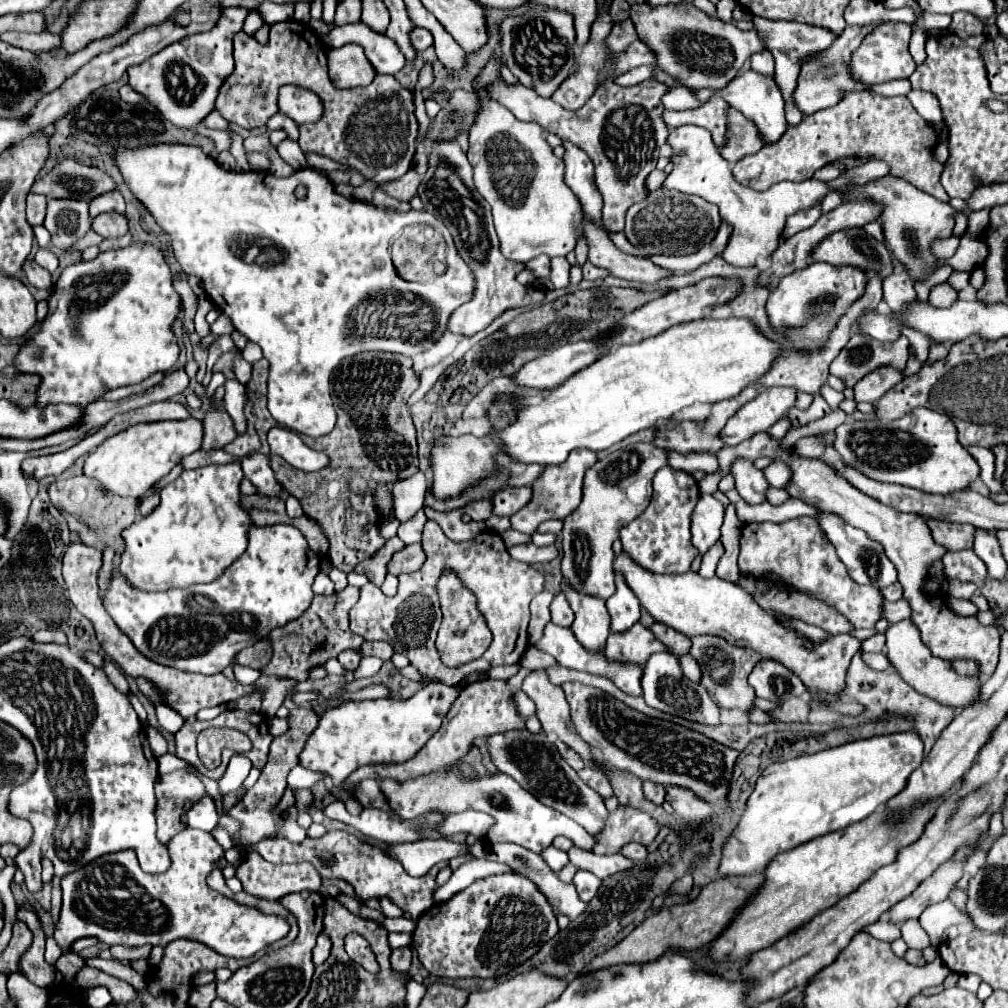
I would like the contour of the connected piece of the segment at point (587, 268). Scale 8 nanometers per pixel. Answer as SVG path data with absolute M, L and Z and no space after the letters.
M589 260L581 266L581 270L583 270L583 278L585 278L585 280L601 280L601 278L609 276L607 270L603 270L603 268L599 268L599 266L593 266Z

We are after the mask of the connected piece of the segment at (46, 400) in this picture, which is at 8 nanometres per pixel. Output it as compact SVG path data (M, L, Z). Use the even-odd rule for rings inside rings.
M133 242L125 248L115 248L115 250L107 250L107 252L99 252L97 258L89 260L89 262L79 262L79 264L73 264L73 266L67 266L59 280L57 280L57 286L53 290L53 294L49 296L49 314L47 318L43 320L43 328L41 328L41 334L37 334L35 338L27 340L25 346L21 346L21 352L17 354L15 358L15 366L23 372L39 372L39 376L43 378L37 394L37 406L45 406L45 404L59 404L59 402L65 402L65 404L71 404L71 402L79 402L81 406L87 406L95 400L101 398L103 392L111 390L111 388L119 388L119 386L127 386L127 384L137 384L137 382L143 382L145 378L149 378L151 374L155 372L167 372L171 370L171 366L177 362L177 356L179 356L179 346L177 346L177 338L175 334L171 332L171 324L175 320L175 316L179 314L179 294L173 290L173 284L171 284L171 270L165 262L165 256L163 256L163 250L151 242Z

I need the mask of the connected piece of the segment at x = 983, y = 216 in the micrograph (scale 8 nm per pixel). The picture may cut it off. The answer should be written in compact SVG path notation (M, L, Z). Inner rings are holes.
M989 208L971 212L967 216L967 232L983 232L987 228L987 222L989 222Z

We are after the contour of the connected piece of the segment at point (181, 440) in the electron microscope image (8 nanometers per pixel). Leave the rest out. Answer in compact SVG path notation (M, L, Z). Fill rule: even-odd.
M197 418L135 424L97 446L85 462L85 474L97 478L113 494L139 498L155 482L167 476L181 462L183 456L199 450L201 438L203 424Z

